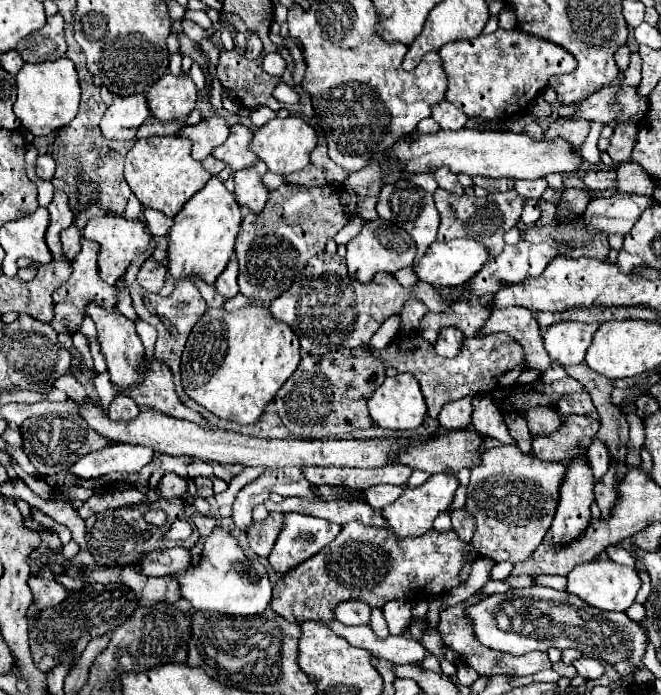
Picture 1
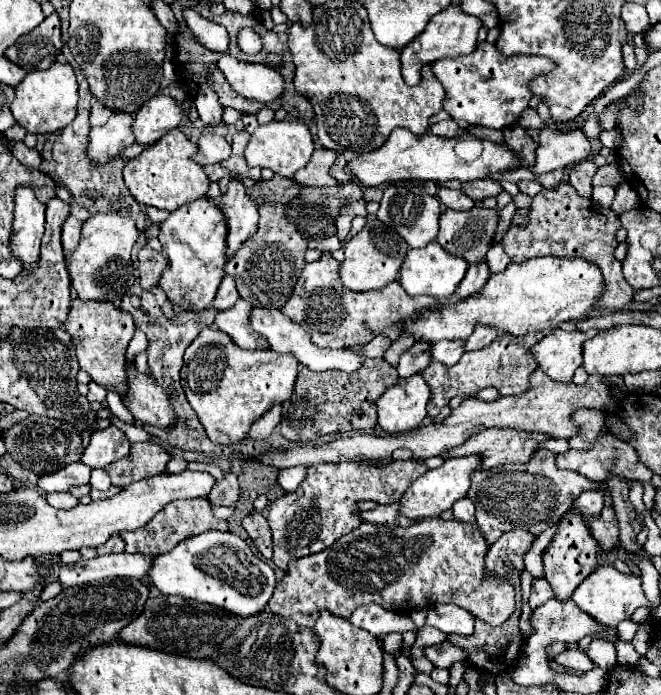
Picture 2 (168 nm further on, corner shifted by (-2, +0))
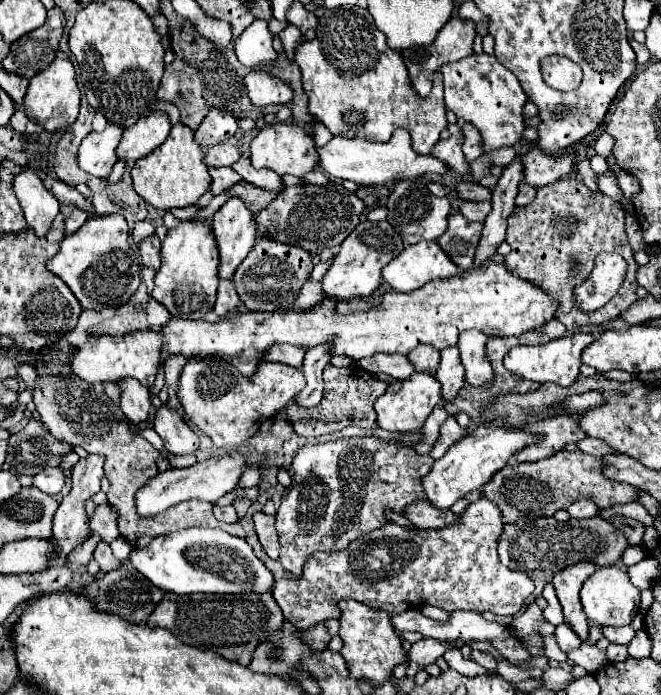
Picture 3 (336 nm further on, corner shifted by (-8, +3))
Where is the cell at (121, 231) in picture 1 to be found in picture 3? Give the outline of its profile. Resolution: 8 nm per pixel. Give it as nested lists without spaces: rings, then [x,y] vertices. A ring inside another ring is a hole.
[[[96,215],[90,217],[82,229],[70,237],[64,237],[60,251],[46,263],[46,267],[58,275],[76,293],[84,309],[102,311],[106,307],[124,305],[140,285],[140,271],[126,269],[136,259],[128,245],[128,225],[122,215]]]

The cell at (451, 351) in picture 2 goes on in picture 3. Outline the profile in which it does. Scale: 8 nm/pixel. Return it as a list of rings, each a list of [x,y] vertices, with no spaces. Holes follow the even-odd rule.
[[[456,345],[442,349],[440,355],[442,355],[442,361],[438,365],[436,379],[442,385],[442,399],[448,401],[456,395],[458,387],[462,387],[464,383],[464,367],[460,363],[460,353]]]

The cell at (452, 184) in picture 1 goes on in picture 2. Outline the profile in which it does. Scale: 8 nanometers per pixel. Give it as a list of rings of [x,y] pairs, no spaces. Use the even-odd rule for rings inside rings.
[[[440,188],[438,190],[438,200],[450,208],[450,210],[470,210],[474,208],[474,200],[464,196],[462,190],[450,190],[450,188]]]

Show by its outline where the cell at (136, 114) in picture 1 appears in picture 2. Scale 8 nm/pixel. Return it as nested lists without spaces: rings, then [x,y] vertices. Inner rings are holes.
[[[112,114],[104,126],[90,130],[86,154],[94,166],[112,162],[120,156],[120,148],[128,148],[130,144],[134,144],[132,118],[134,116],[128,114]]]

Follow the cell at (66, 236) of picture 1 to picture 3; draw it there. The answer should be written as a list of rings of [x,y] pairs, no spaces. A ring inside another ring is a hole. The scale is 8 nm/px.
[[[74,209],[66,219],[66,235],[76,233],[86,223],[86,219],[88,219],[88,213],[84,209]]]

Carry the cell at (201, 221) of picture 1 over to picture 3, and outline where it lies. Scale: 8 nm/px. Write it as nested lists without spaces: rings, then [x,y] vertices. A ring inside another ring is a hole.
[[[208,219],[182,221],[166,233],[162,243],[162,267],[154,277],[152,297],[162,303],[172,317],[204,319],[214,309],[218,289],[218,245]]]

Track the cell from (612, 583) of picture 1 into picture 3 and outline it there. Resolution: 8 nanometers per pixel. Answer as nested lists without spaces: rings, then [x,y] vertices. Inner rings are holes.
[[[616,565],[610,567],[598,567],[594,575],[590,575],[580,591],[580,599],[584,605],[584,613],[588,619],[596,621],[598,625],[630,625],[634,615],[638,613],[640,605],[640,589],[632,585],[628,573]]]

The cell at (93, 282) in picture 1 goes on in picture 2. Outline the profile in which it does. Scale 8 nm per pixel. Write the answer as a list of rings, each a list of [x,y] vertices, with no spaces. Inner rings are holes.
[[[76,298],[72,300],[68,320],[62,328],[72,336],[80,368],[88,372],[96,384],[100,384],[106,390],[114,390],[120,398],[124,398],[128,392],[124,352],[136,332],[132,316],[128,312],[116,310],[112,302],[82,302]]]

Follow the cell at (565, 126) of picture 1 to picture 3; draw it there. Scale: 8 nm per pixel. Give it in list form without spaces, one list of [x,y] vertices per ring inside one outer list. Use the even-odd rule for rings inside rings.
[[[532,147],[524,157],[524,183],[542,187],[550,185],[556,179],[566,177],[572,171],[576,153],[566,153],[566,155],[548,155],[536,147]]]

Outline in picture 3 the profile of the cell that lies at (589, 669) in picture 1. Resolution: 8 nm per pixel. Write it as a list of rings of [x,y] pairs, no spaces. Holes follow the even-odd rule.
[[[566,623],[558,625],[554,635],[556,635],[558,647],[560,647],[562,651],[572,651],[572,649],[578,649],[578,647],[582,645],[582,639],[580,639],[580,637],[572,631],[572,627],[570,627],[570,625],[566,625]]]

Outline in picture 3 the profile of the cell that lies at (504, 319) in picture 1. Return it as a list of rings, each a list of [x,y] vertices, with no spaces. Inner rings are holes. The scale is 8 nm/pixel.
[[[464,331],[458,341],[460,359],[466,369],[466,381],[474,387],[488,383],[494,377],[490,363],[484,357],[486,341],[488,341],[488,337],[482,335],[482,331]]]

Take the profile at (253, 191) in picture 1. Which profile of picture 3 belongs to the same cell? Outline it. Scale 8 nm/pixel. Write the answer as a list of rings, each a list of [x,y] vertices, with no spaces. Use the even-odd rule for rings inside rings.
[[[230,197],[212,217],[212,231],[218,241],[220,249],[220,277],[222,279],[232,279],[234,269],[244,261],[248,251],[254,247],[256,237],[258,237],[258,225],[254,221],[254,213],[246,207],[246,203],[240,197]]]

